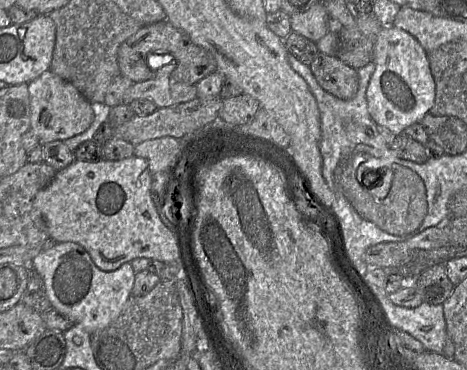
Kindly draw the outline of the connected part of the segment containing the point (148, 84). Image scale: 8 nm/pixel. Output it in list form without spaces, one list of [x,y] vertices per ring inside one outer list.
[[[174,61],[168,62],[153,78],[133,83],[125,92],[121,104],[129,105],[134,100],[148,99],[153,101],[157,108],[165,108],[180,103],[189,102],[197,97],[195,85],[174,82],[170,73],[175,69]]]

